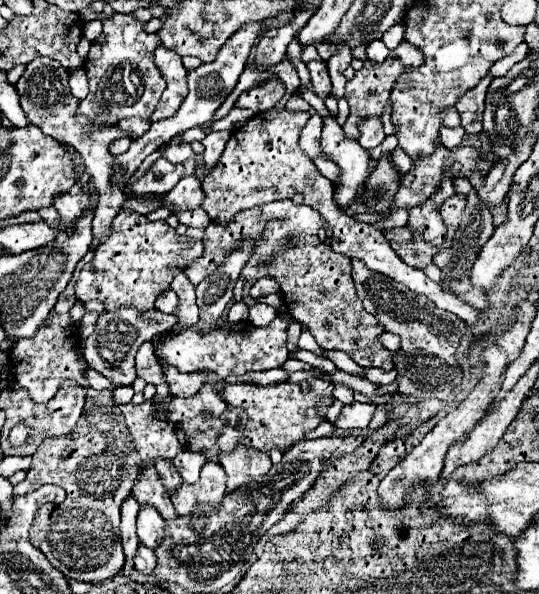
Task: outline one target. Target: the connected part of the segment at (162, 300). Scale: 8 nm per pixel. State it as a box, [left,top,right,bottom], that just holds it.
[156,289,178,313]

